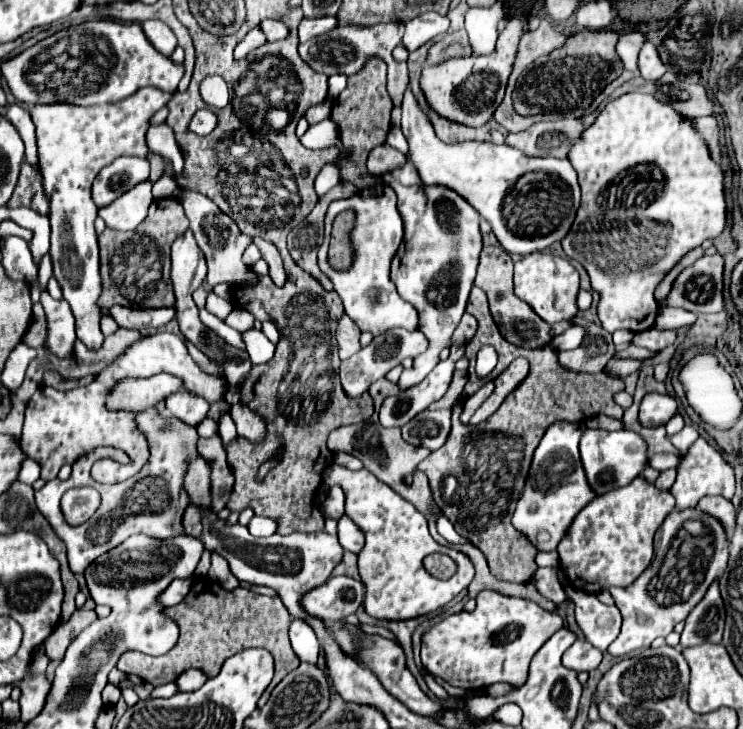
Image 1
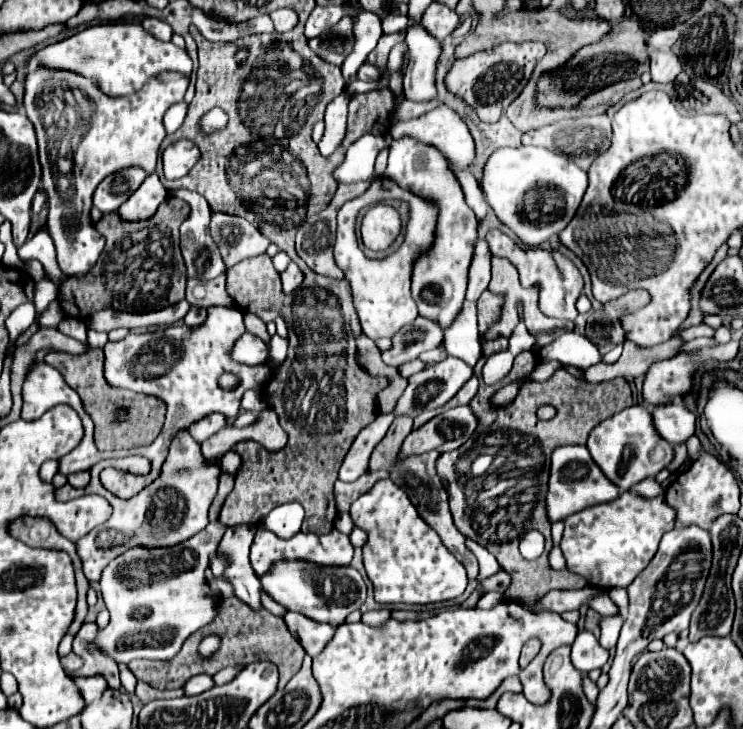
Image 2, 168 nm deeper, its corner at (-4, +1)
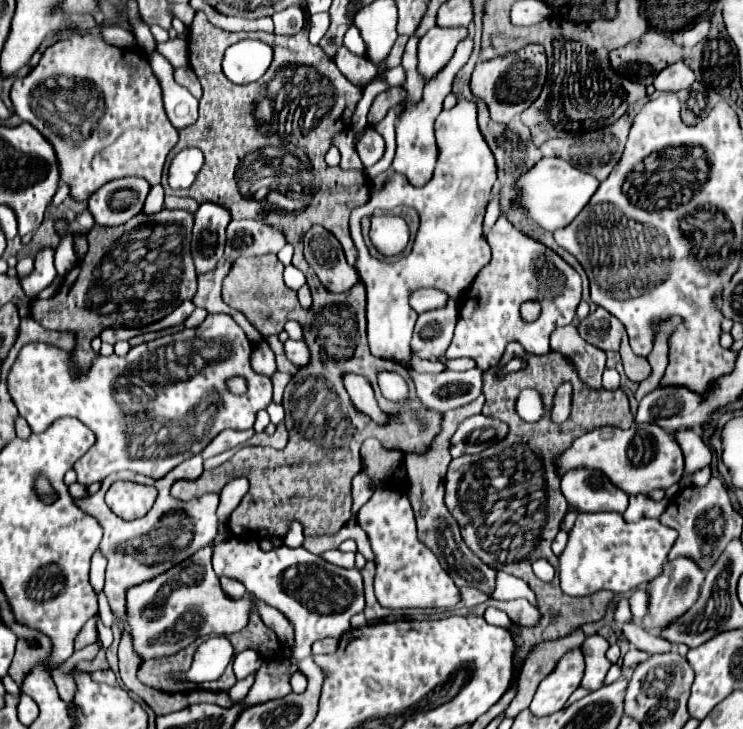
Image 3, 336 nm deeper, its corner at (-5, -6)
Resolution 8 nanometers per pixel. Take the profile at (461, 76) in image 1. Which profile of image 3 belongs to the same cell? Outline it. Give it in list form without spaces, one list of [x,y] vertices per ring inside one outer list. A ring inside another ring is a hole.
[[[527,44],[515,54],[505,54],[487,62],[479,62],[471,76],[471,90],[475,96],[485,100],[495,122],[507,124],[537,100],[545,80],[547,80],[545,50],[541,44]]]

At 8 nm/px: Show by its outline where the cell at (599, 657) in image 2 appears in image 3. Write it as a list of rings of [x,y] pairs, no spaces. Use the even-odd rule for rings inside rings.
[[[599,634],[585,638],[585,642],[581,646],[581,652],[585,656],[585,676],[583,676],[581,686],[591,692],[599,690],[603,686],[607,670],[611,668],[611,662],[605,656],[607,648],[609,648],[609,642]]]

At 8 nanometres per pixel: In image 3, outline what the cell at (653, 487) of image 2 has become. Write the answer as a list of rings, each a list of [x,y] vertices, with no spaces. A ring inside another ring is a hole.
[[[635,494],[631,496],[629,500],[629,508],[625,510],[623,518],[627,518],[629,522],[635,522],[639,518],[659,518],[665,508],[667,508],[667,500],[661,500],[661,502],[653,502],[651,498],[647,498],[645,494]]]

